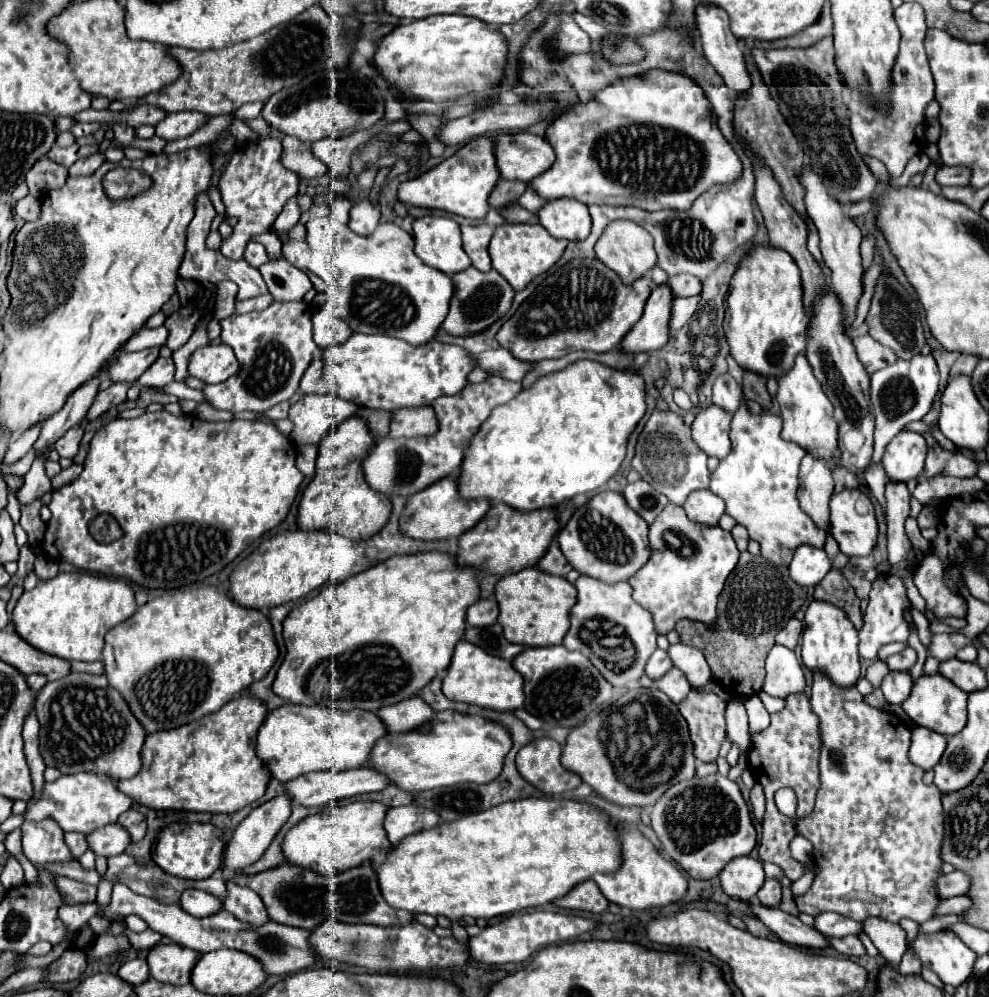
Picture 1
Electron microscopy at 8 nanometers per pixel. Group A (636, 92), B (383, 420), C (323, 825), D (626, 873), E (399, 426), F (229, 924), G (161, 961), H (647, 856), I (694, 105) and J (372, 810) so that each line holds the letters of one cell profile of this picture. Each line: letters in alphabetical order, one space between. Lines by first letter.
A I
B
C J
D H
E
F
G

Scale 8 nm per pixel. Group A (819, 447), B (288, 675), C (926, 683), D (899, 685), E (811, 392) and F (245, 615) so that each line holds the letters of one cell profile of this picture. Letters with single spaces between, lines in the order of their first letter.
A E
B
C
D
F

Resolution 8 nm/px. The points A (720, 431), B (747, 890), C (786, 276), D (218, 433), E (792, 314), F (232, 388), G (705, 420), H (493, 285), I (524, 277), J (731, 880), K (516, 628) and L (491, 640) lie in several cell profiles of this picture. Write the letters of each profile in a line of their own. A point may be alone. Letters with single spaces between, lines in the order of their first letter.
A G
B J
C E
D
F
H
I
K
L

